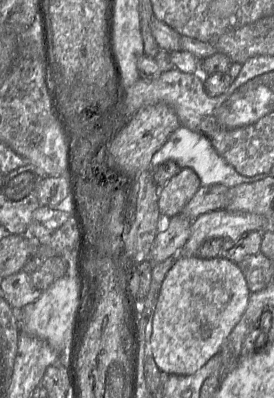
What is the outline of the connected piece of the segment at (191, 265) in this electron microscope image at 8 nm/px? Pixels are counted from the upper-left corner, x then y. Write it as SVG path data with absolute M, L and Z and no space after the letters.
M175 256L158 295L151 350L165 375L191 375L218 353L241 319L251 295L238 264L223 258Z

